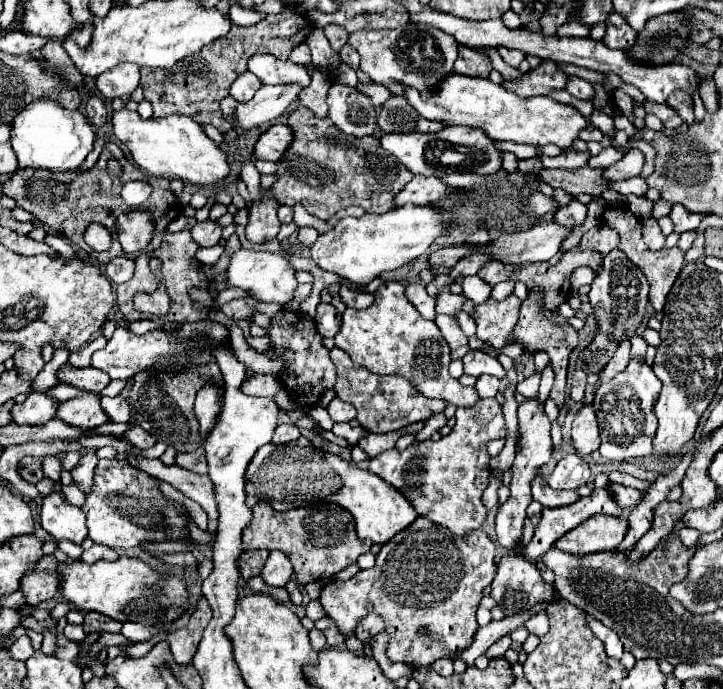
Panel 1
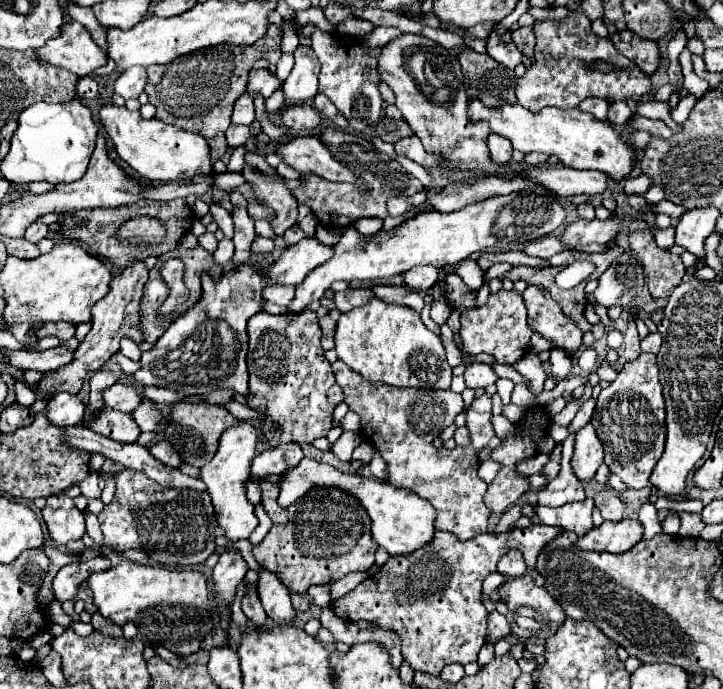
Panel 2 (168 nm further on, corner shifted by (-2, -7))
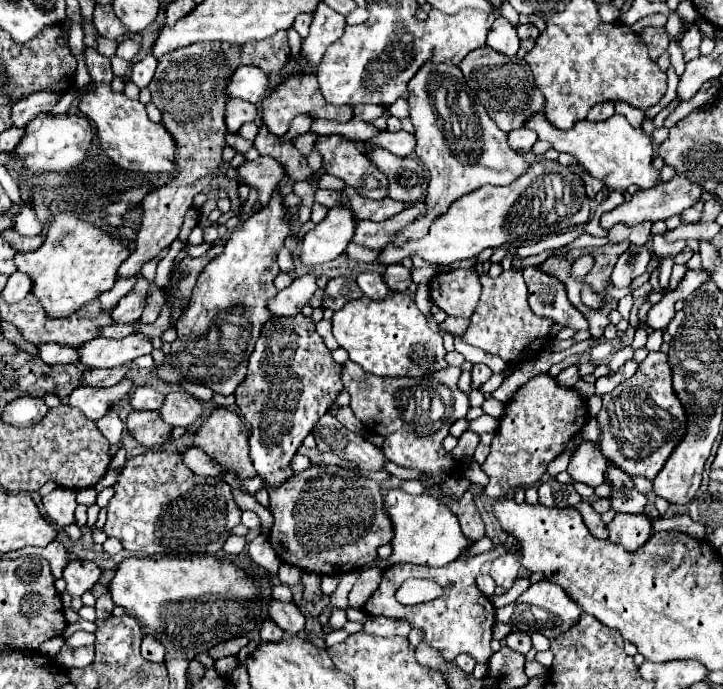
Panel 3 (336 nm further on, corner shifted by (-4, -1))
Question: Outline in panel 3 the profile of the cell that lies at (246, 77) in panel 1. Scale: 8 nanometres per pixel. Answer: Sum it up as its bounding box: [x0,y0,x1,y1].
[226,99,258,133]

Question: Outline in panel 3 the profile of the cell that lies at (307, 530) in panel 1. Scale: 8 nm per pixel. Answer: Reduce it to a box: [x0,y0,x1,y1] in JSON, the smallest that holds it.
[268,465,392,575]

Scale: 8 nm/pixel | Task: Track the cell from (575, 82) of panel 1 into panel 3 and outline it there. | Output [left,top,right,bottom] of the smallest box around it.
[588,101,614,121]

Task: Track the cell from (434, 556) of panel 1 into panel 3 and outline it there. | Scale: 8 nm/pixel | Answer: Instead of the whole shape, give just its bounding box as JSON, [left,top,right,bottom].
[362,543,518,663]

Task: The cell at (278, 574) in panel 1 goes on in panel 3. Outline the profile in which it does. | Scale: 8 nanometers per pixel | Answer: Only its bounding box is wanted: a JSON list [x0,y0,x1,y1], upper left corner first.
[268,599,306,635]

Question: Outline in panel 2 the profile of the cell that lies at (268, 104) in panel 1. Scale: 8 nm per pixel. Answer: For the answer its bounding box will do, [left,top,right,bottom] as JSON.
[284,45,320,105]

